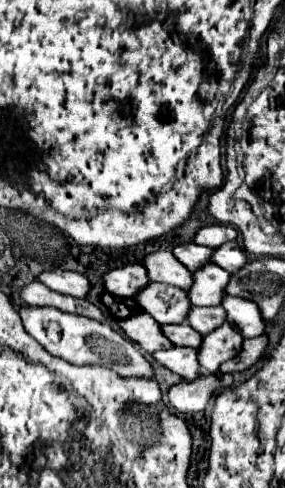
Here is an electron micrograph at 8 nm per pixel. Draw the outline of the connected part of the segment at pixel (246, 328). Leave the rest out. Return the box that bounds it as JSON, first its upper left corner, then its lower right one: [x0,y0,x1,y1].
[222,296,264,338]

